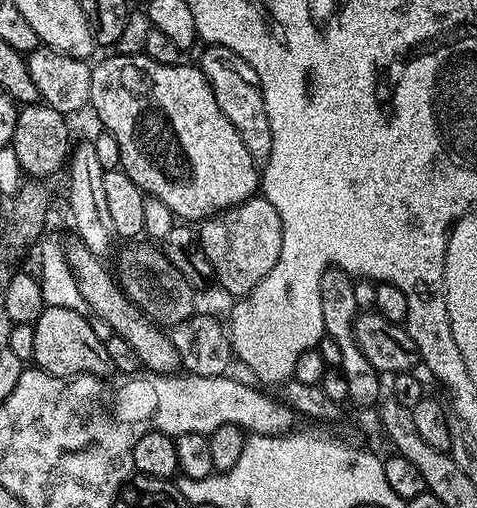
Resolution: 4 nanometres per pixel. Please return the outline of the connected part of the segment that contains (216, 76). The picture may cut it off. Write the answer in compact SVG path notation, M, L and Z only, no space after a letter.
M208 45L205 53L198 60L198 68L206 75L210 87L214 93L214 99L218 101L218 107L222 109L222 115L234 123L234 127L242 135L242 143L246 143L246 151L250 151L257 163L267 161L272 154L272 136L270 135L270 119L266 111L264 93L258 84L258 75L246 59L234 55L221 45Z

